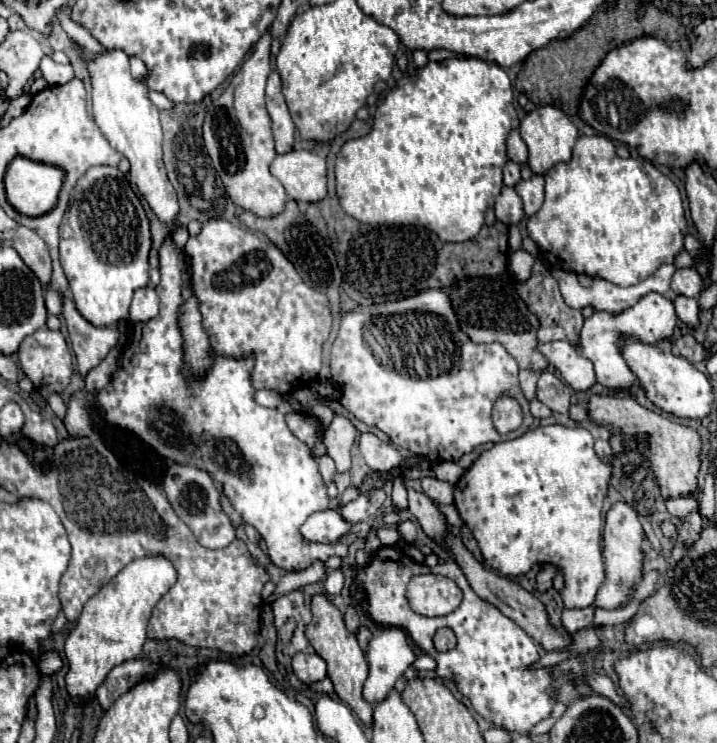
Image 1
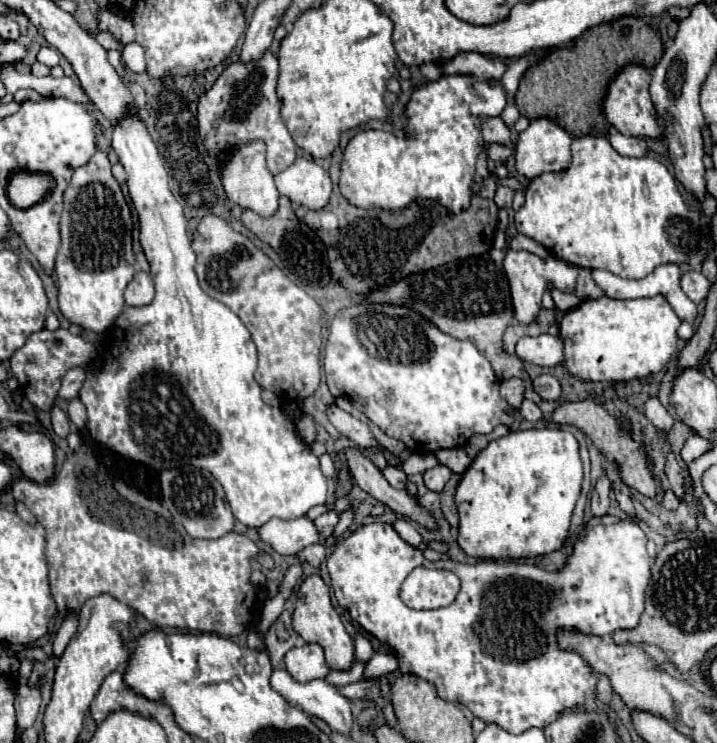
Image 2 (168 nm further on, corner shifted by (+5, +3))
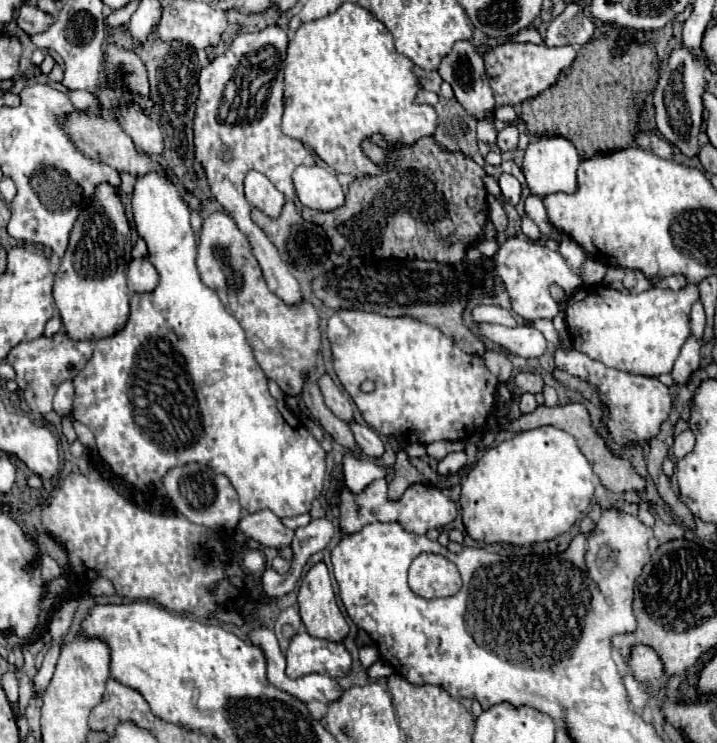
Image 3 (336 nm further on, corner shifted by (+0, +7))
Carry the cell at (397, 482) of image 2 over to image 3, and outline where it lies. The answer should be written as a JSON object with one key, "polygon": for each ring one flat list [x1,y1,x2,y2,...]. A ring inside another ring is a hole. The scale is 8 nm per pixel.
{"polygon":[[348,422,358,446,364,450,366,456,370,458,380,458,384,454,384,446,382,446,382,440,378,438,378,434,370,428,370,426,364,426,364,424,358,424,358,422]]}

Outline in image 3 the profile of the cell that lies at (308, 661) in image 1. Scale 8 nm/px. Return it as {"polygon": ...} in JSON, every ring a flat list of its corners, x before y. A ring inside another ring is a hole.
{"polygon":[[302,632,290,640,286,652,286,674,298,678,310,672,326,674,330,678,346,676,352,668,352,656,342,642,330,642,312,638,308,632]]}

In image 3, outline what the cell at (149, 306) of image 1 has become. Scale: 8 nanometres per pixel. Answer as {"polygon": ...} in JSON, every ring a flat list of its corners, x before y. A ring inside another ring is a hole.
{"polygon":[[136,258,128,264,128,288,132,292,150,292,158,284,158,272,148,258]]}

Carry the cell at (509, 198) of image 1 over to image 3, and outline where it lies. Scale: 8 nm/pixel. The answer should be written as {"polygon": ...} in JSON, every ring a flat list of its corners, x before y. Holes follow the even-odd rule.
{"polygon":[[502,174,498,178,498,184,500,184,500,190,502,190,502,196,506,202,510,202,512,206,516,206,520,202,520,196,522,196,522,186,520,182,512,176,512,174]]}

